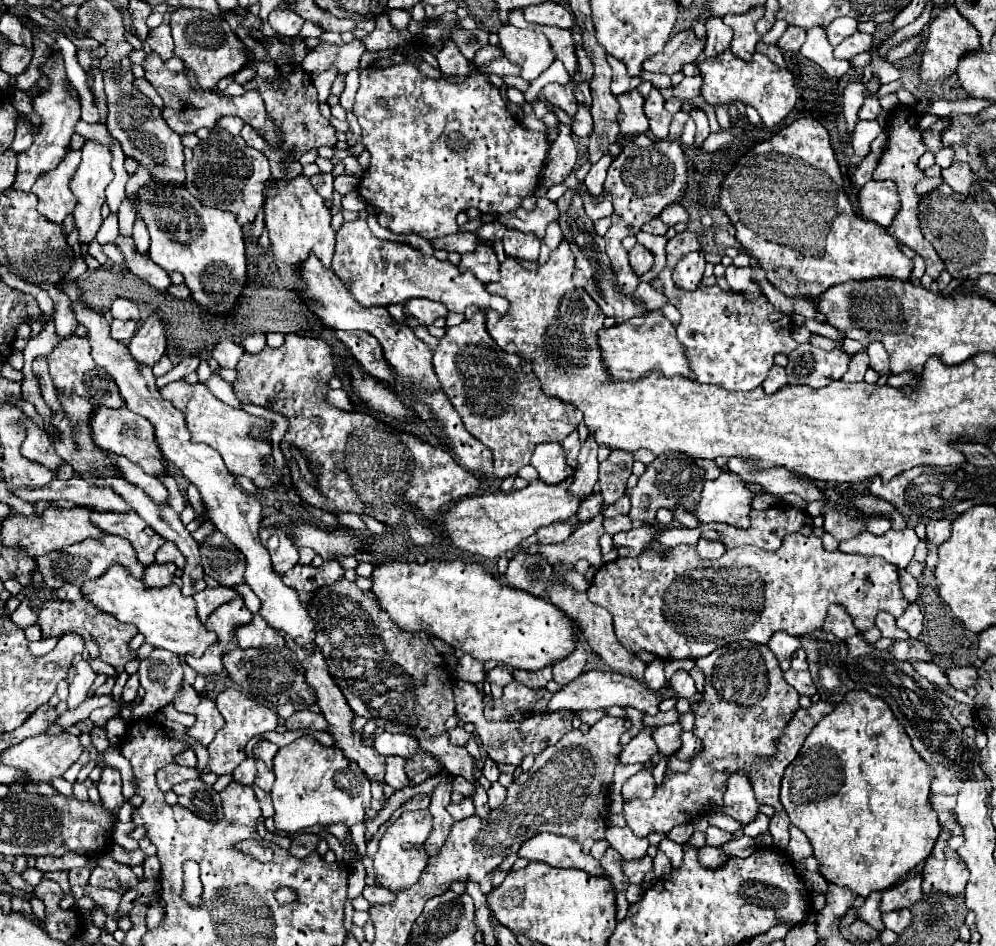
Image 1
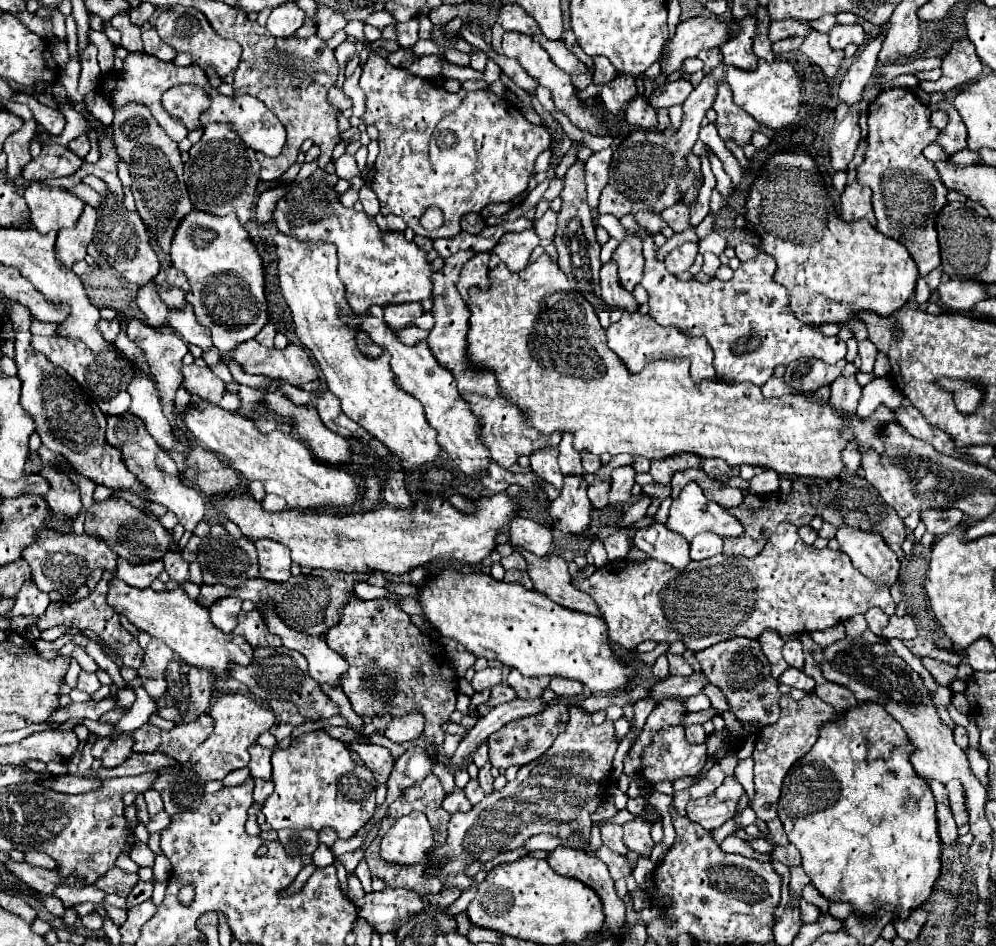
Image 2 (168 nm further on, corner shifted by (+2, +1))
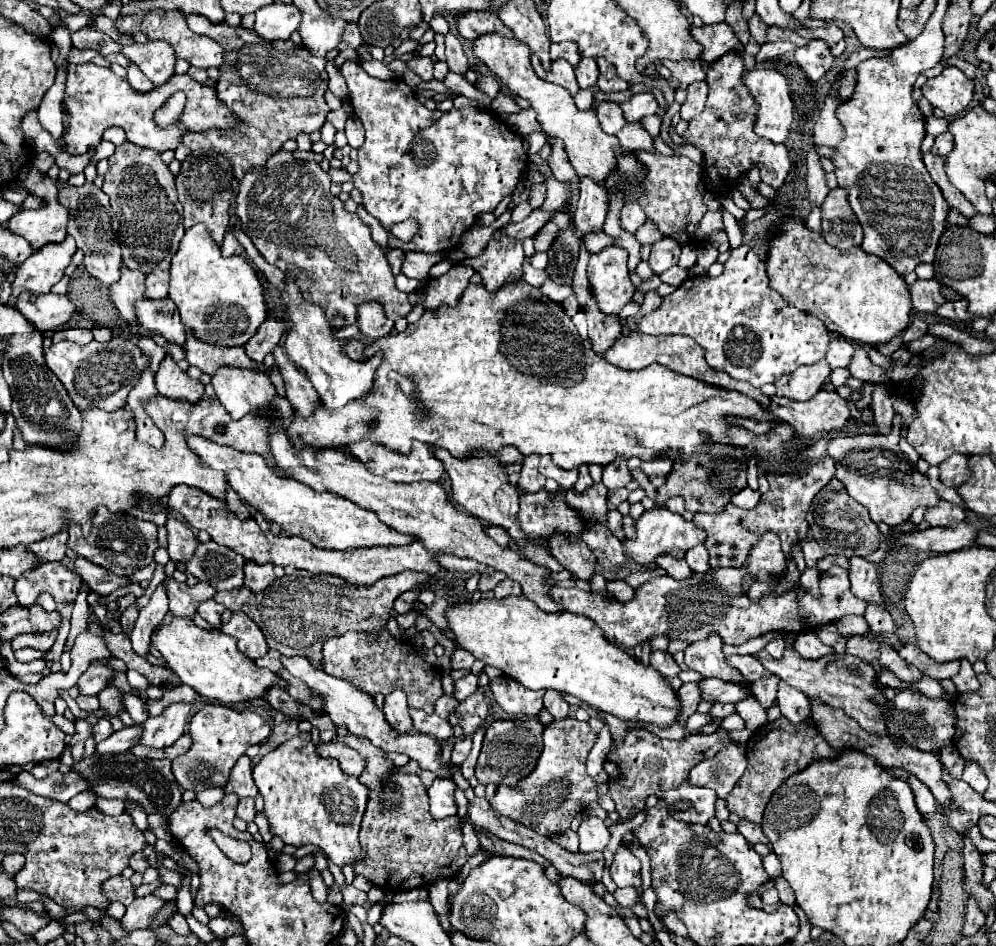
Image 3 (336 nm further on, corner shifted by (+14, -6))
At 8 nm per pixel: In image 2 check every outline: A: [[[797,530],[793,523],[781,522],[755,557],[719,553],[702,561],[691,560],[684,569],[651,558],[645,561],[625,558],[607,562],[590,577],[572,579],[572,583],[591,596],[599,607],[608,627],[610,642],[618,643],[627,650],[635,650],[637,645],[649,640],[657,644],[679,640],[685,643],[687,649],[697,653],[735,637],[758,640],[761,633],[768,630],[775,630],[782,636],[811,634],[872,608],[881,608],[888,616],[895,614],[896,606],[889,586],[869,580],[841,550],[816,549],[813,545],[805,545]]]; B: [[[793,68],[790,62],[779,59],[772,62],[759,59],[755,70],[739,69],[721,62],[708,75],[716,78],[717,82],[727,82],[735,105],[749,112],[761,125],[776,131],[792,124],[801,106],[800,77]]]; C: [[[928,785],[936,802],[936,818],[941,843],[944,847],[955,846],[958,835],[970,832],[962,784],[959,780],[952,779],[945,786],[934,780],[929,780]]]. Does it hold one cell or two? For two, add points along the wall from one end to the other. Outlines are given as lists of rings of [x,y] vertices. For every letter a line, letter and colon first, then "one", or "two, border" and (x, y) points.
A: one
B: one
C: two, border (945, 786), (949, 807), (958, 834)

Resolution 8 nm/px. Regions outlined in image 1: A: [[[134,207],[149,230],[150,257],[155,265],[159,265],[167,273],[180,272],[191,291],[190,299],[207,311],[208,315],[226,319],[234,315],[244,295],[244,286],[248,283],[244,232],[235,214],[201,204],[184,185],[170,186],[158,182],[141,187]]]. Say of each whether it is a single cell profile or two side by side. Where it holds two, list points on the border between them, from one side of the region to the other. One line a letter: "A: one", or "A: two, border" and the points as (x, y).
A: one

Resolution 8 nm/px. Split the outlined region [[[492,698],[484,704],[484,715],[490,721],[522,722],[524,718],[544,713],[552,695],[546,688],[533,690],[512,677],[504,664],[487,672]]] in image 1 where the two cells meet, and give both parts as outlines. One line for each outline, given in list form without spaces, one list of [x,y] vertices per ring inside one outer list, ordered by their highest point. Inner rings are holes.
[[[499,664],[492,670],[489,670],[487,672],[487,679],[491,685],[491,695],[494,699],[500,698],[504,686],[507,686],[507,684],[510,684],[514,680],[512,671],[508,667],[505,667],[504,664]]]
[[[517,680],[504,686],[500,698],[493,697],[484,704],[484,715],[490,721],[522,722],[524,718],[544,713],[552,695],[546,688],[533,690]]]

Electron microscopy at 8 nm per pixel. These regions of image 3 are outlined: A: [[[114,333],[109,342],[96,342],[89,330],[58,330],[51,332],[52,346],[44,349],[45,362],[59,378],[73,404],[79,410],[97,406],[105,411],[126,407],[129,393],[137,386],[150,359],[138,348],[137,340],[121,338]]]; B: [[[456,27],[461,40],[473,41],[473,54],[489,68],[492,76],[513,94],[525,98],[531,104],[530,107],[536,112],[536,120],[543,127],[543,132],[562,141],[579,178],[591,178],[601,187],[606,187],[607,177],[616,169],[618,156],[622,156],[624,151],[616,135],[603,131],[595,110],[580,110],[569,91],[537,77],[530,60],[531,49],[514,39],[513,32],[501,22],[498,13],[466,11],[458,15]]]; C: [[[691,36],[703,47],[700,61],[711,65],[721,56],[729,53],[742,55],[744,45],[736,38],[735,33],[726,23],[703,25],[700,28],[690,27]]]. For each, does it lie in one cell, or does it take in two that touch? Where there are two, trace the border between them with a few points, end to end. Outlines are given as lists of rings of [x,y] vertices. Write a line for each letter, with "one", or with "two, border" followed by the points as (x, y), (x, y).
A: two, border (93, 340), (86, 344), (79, 344), (66, 339), (53, 343)
B: two, border (513, 38), (495, 32), (487, 32), (479, 35), (473, 41)
C: one

